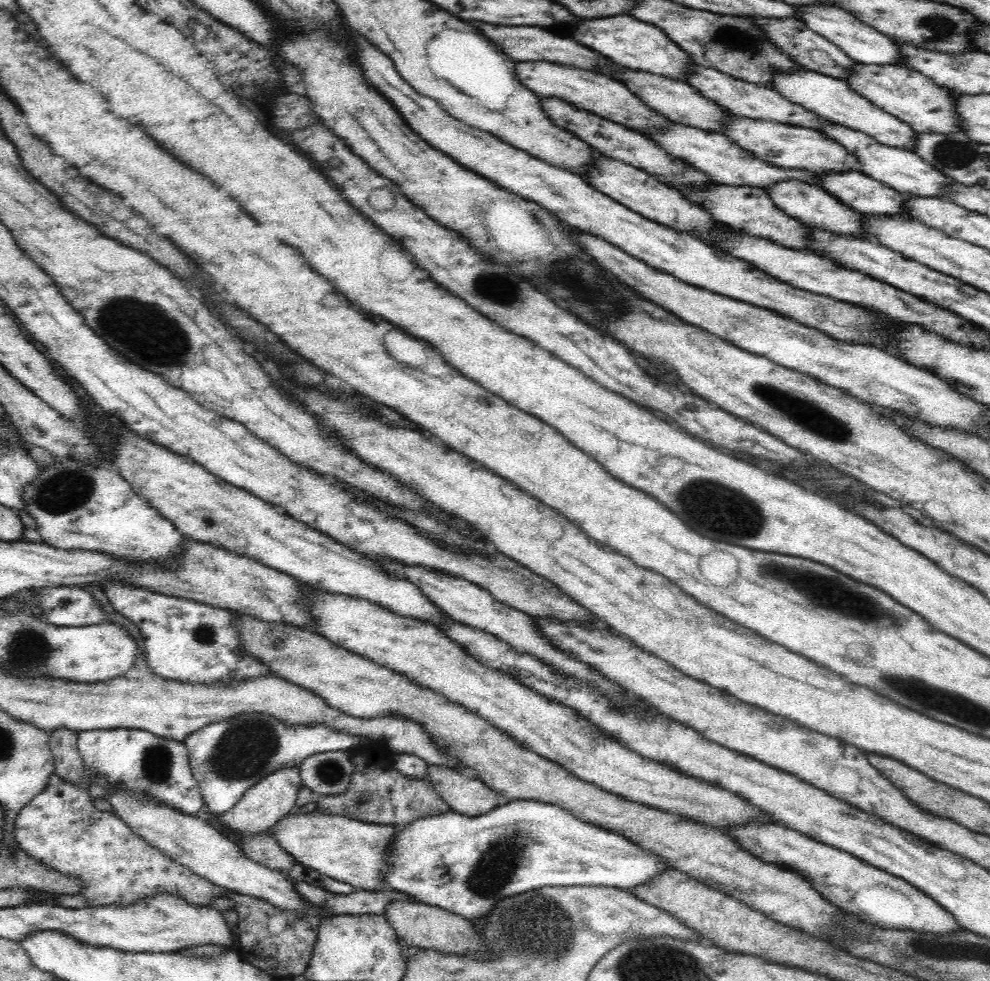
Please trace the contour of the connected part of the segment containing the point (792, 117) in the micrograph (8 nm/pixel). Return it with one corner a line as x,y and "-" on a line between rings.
695,65
695,72
691,75
692,87
696,87
698,92
708,99
718,103
721,107
730,111
732,115
750,120
763,120
764,122
775,122
784,126
795,126
796,128
807,128
816,132
824,133
833,122
824,116
817,115
812,109
806,109
804,105
792,103
784,95
763,86
754,86
736,80
732,76
724,75
714,69
706,69

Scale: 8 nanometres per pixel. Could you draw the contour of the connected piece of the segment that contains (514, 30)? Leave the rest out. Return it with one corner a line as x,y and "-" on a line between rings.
478,21
474,22
473,26
478,26
486,39
502,49
502,52
509,56
512,64
546,62
591,71
614,81
619,80
619,76
615,76
619,74
619,68
615,66
612,59
579,44
568,35
560,35
534,27
492,27
492,24
482,24

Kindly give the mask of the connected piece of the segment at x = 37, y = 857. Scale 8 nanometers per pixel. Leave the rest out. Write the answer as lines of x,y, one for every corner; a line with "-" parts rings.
55,774
44,792
18,813
14,842
28,858
79,880
78,896
86,907
130,906
160,894
177,896
194,908
212,908
220,898
228,898
225,888
200,878
188,867
176,864
157,848
142,840
114,813
94,807
86,788
76,788

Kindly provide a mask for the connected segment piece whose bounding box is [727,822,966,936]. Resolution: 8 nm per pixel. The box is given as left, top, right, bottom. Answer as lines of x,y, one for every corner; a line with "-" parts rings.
754,822
751,826
732,828
732,830
728,830
727,832
730,835
734,835
736,841
738,841
738,845
746,849
748,853
752,853
752,855
760,857
760,859
768,861
768,863
776,864
783,869
800,873
804,879
810,881
812,887
822,893
824,899
844,909
848,914
858,918
863,923
890,930
911,930
912,932
921,932
922,934
950,936
950,934
966,932
966,929
958,924
956,917
952,913
942,908
940,904
919,888
912,886
912,884
902,880
898,876
888,874
886,871
866,864
853,854
848,854
848,852
822,844
782,824
768,824
766,826
765,824

